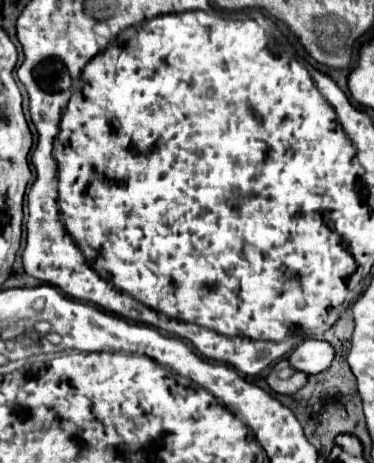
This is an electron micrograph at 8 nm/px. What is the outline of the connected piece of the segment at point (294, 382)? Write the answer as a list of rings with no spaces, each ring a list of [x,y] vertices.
[[[282,359],[282,361],[276,363],[276,367],[272,367],[266,381],[268,381],[272,391],[282,393],[282,395],[294,395],[298,389],[302,389],[306,385],[308,375],[298,373],[298,369],[290,369],[288,359]]]

